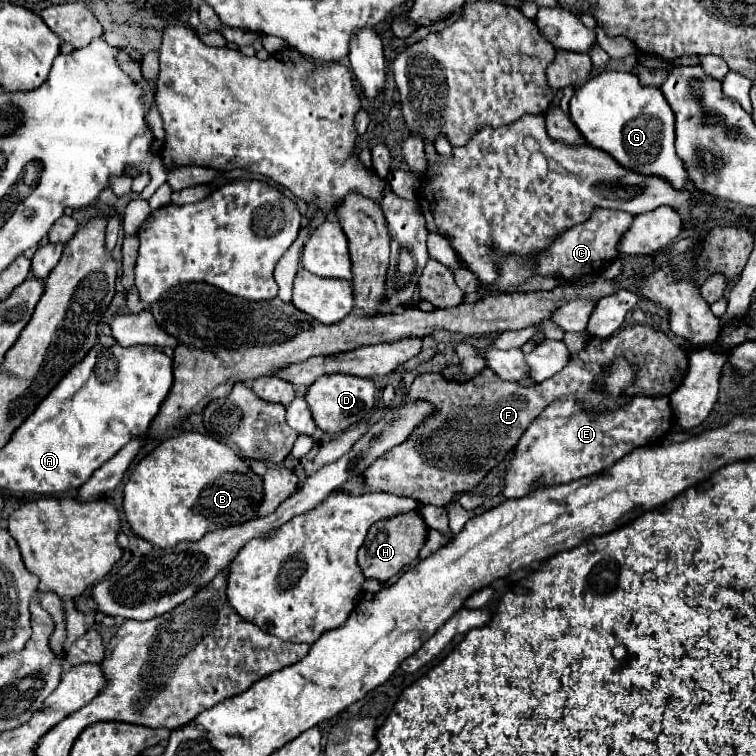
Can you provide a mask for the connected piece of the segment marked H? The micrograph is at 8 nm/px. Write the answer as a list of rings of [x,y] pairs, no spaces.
[[[417,511],[397,515],[391,519],[381,519],[367,533],[363,547],[359,547],[357,563],[367,579],[377,579],[381,583],[387,583],[391,577],[395,577],[401,569],[405,569],[407,565],[411,565],[417,559],[417,553],[423,547],[425,537],[427,537],[427,525],[423,523],[423,519]]]

